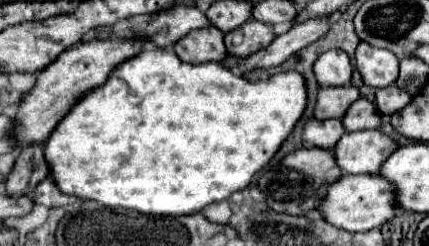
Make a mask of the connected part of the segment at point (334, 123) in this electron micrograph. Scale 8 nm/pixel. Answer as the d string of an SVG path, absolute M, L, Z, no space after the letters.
M308 120L302 130L302 140L318 148L332 150L344 132L346 130L340 120Z

